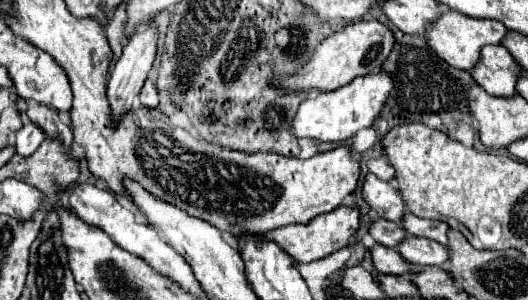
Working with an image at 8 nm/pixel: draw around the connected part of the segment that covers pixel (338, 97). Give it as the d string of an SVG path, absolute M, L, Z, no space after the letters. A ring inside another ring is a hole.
M384 69L366 73L358 79L354 79L350 85L344 85L342 89L334 89L330 93L316 91L300 103L294 123L292 123L292 129L294 129L296 137L312 137L316 141L342 143L348 137L356 135L362 127L368 127L376 121L376 117L384 109L386 101L390 99L392 91L394 91L394 79Z

